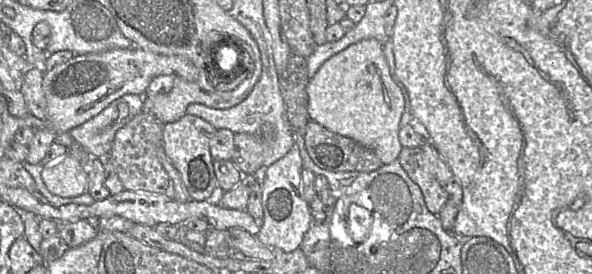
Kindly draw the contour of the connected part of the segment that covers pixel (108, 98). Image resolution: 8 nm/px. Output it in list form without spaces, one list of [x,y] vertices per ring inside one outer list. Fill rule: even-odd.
[[[137,47],[75,55],[67,62],[45,71],[43,91],[47,101],[46,127],[36,131],[28,146],[26,162],[41,163],[58,134],[69,133],[124,95],[144,95],[155,77],[169,74],[188,81],[199,79],[198,69],[187,58],[155,54]]]

